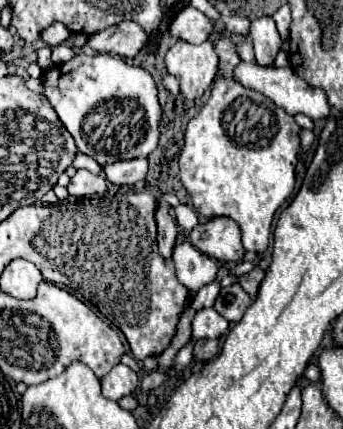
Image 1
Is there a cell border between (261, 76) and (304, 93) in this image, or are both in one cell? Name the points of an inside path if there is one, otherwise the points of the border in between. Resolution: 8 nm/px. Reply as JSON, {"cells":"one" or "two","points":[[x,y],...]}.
{"cells":"one","points":[[266,83],[283,97]]}

